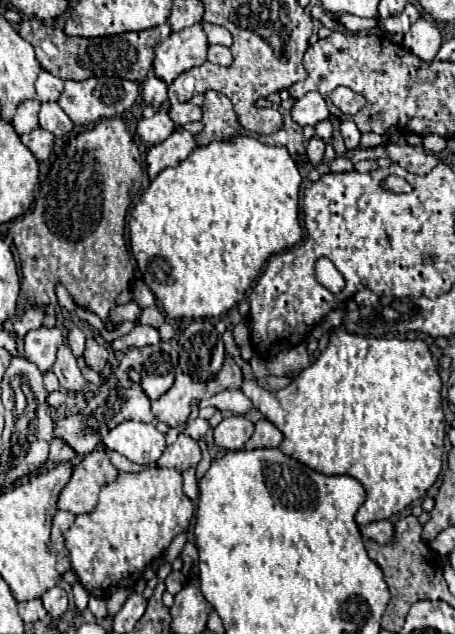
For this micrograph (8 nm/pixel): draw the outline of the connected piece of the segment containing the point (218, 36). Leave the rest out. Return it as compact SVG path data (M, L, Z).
M205 21L201 23L201 27L203 27L209 43L219 43L219 45L225 45L225 47L229 47L233 43L233 37L229 35L229 31L225 27L219 27L219 25L213 25L213 23L205 23Z

